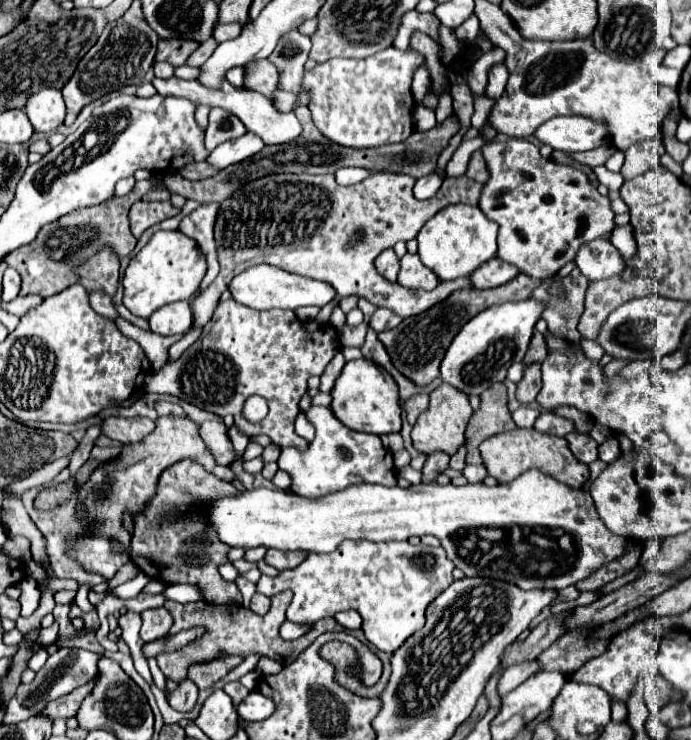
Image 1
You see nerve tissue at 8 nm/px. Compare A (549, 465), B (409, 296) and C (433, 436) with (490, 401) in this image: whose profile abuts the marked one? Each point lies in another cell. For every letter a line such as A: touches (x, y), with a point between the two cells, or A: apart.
A: touches (490, 437)
B: apart
C: touches (465, 427)

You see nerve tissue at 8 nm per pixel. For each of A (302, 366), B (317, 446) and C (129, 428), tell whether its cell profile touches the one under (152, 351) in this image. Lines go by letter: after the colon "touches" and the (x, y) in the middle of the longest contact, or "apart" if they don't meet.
A: touches (161, 366)
B: apart
C: apart

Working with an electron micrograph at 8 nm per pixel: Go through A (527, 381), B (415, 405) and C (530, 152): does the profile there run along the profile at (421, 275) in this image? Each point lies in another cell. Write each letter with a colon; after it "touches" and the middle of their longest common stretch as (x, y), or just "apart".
A: apart
B: apart
C: apart

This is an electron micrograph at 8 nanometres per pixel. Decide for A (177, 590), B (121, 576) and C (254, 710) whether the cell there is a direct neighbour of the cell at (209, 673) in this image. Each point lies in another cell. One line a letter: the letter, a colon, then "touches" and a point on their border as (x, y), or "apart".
A: apart
B: apart
C: apart

